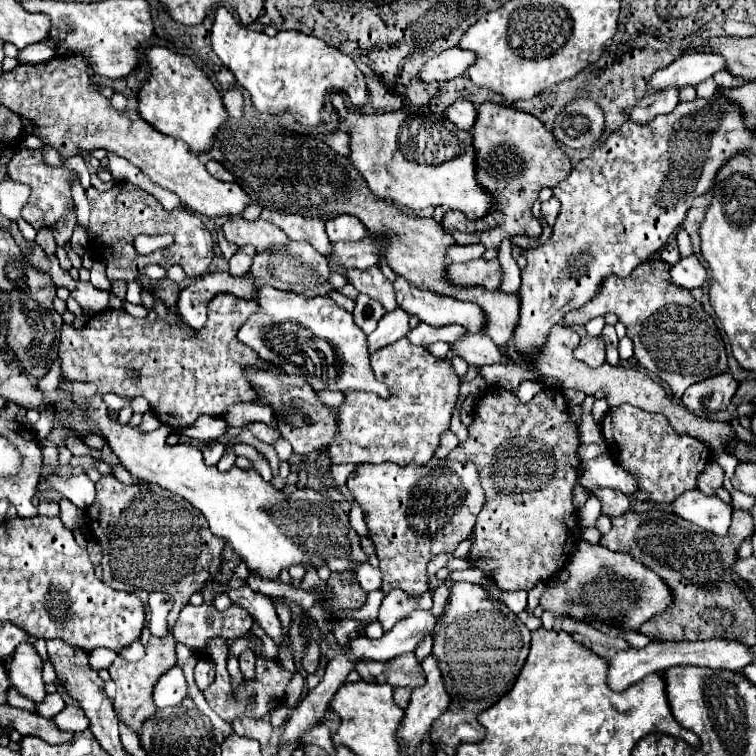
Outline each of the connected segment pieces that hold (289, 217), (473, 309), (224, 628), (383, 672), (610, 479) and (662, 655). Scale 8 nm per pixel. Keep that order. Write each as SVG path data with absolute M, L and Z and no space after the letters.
M262 210L260 218L276 224L278 228L282 228L290 236L290 240L306 240L326 258L332 256L330 240L324 232L324 222L322 220L306 220L298 214L276 212L276 210Z
M396 276L394 292L398 306L404 312L416 314L422 322L430 326L460 324L468 328L470 334L482 332L484 328L484 312L472 302L462 302L452 296L416 288L404 276Z
M202 604L202 606L184 606L182 608L182 612L180 612L180 620L176 622L176 628L174 628L174 638L176 638L176 642L182 642L182 644L186 644L190 650L194 650L194 652L200 652L202 650L202 646L206 646L206 642L210 640L210 638L216 638L216 636L220 636L220 638L224 638L224 640L234 640L234 638L240 638L240 636L244 636L246 632L250 632L250 628L252 628L252 624L254 624L254 618L244 610L244 608L240 608L240 606L236 606L236 604L232 604L228 610L224 610L224 612L218 612L214 606L208 606L208 604Z
M414 652L396 656L394 660L388 662L358 662L354 668L362 680L366 682L386 682L394 688L398 686L408 686L408 688L416 688L424 684L424 670L420 666L420 662L416 660Z
M600 454L592 460L582 462L582 476L580 476L580 484L586 488L618 488L626 494L636 492L636 480L624 472L624 468L620 464L616 464L616 460L610 454Z
M706 640L706 642L652 642L646 648L630 648L624 652L618 652L610 660L610 672L608 682L614 690L624 690L636 682L640 682L644 676L652 672L662 672L672 666L706 666L706 668L726 668L740 672L746 664L754 662L754 654L748 646L738 644L734 640Z

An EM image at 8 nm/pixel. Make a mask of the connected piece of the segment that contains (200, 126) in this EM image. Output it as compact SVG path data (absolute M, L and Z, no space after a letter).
M154 46L146 50L146 58L150 64L150 78L138 92L140 116L158 132L186 142L190 152L208 154L214 146L216 132L228 118L220 92L188 56Z

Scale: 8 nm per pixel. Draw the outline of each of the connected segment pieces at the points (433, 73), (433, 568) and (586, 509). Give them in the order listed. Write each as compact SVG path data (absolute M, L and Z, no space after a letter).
M450 48L434 58L430 58L420 72L422 82L442 82L442 80L452 80L456 76L462 76L476 60L476 54L470 50L460 50L460 48Z
M438 554L428 562L428 576L434 576L440 568L444 568L444 564L452 558L452 554Z
M590 496L586 500L586 504L578 510L578 516L580 516L580 526L582 528L596 528L596 520L600 516L600 504L598 504L598 498Z

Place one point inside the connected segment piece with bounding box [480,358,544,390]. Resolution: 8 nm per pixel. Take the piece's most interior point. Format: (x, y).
(508, 376)

